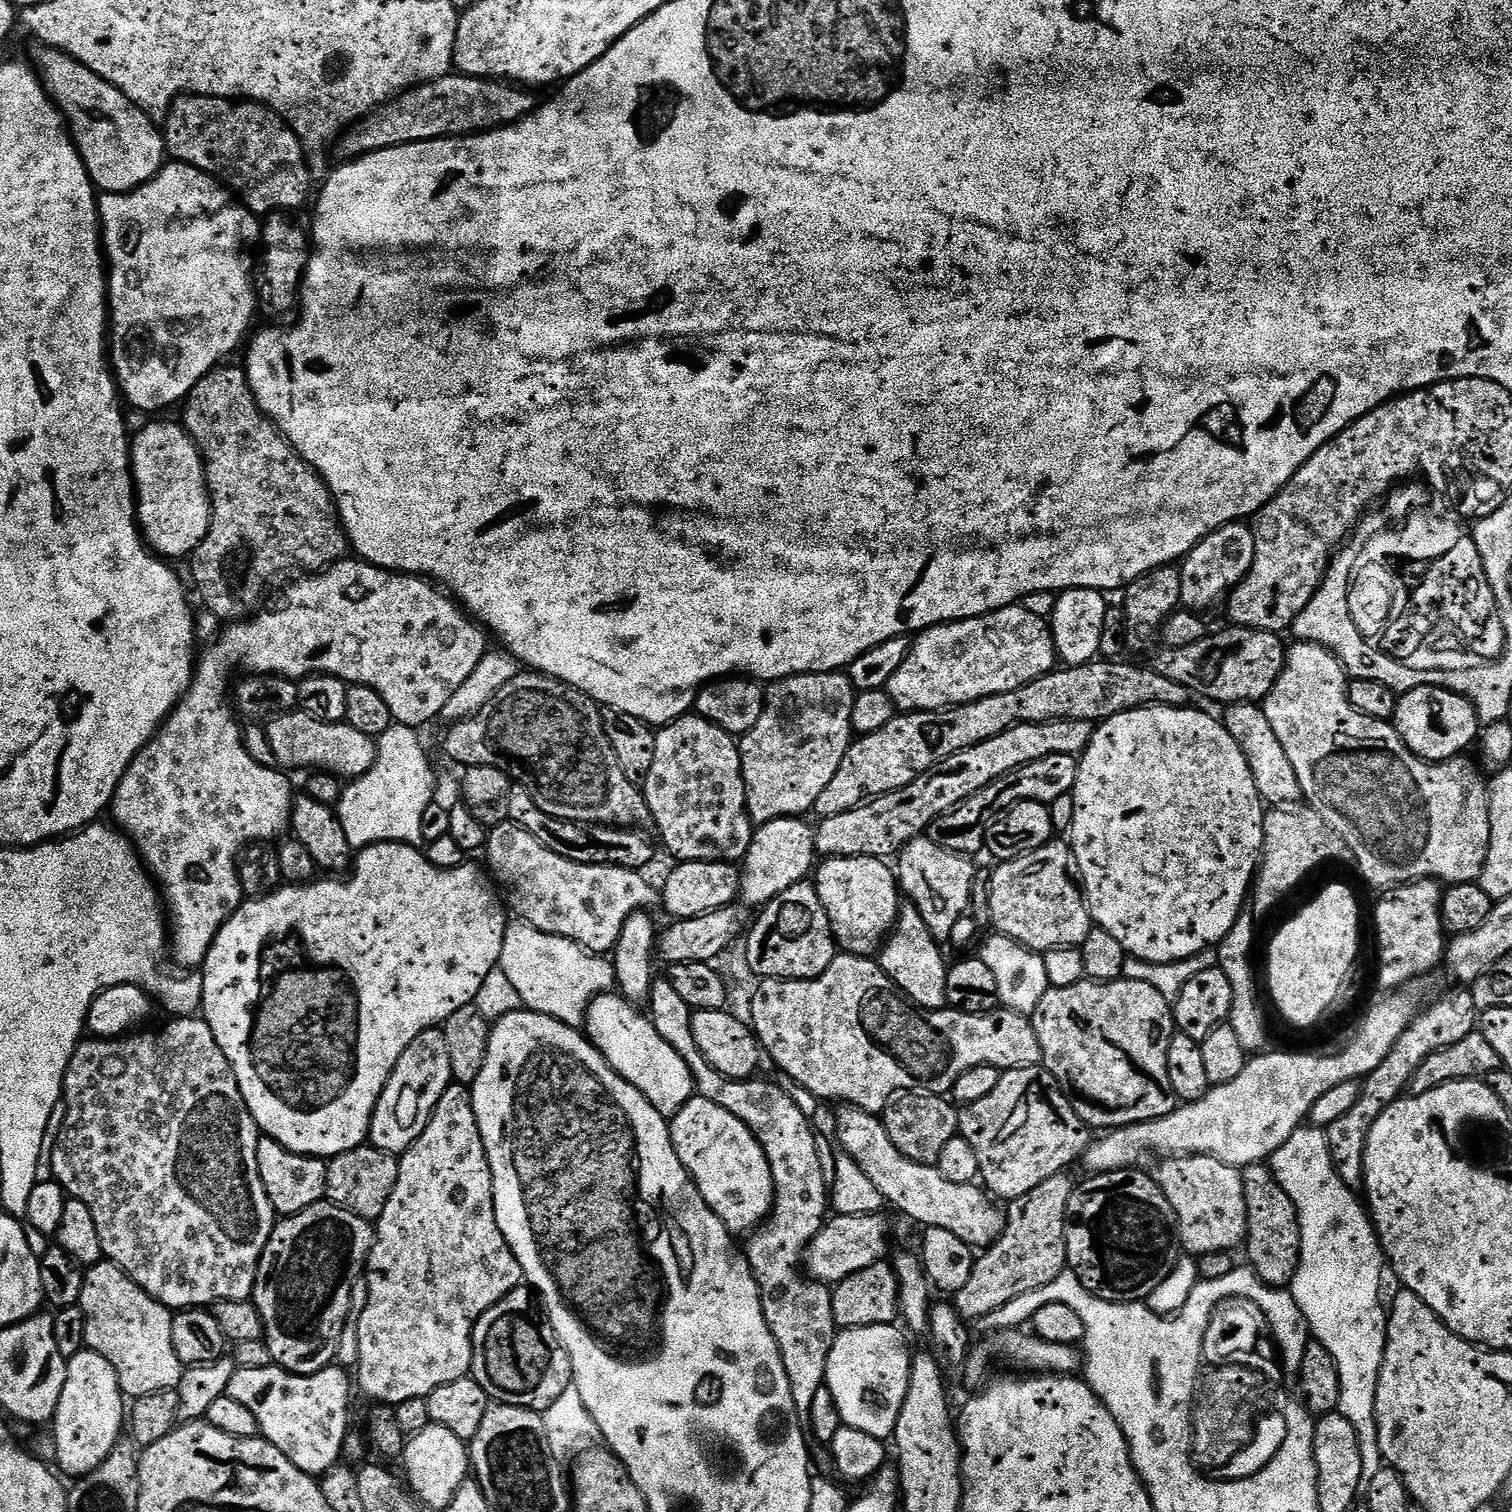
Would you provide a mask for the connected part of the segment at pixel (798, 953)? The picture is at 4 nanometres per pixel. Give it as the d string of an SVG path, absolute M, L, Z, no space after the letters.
M801 882L790 886L790 890L782 890L769 904L763 905L760 917L751 925L747 933L748 949L744 956L748 959L748 968L756 978L766 980L816 980L830 966L830 962L838 954L836 939L832 936L832 927L826 918L826 910L816 893L816 885L812 882Z

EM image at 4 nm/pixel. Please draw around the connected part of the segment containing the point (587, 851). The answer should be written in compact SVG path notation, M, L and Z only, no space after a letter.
M513 783L510 790L510 814L508 820L522 826L546 850L554 850L554 854L562 854L562 858L570 858L570 862L583 864L605 864L615 868L634 868L644 870L652 860L652 844L643 840L641 833L627 828L613 828L611 826L597 826L594 824L577 824L570 820L559 820L542 810L528 797L526 786L522 783Z

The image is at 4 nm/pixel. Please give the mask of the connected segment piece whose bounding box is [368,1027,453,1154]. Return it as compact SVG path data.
M435 1027L420 1032L418 1038L414 1038L414 1042L402 1050L402 1058L398 1058L390 1078L384 1083L372 1115L372 1125L368 1127L371 1147L393 1154L407 1152L420 1137L422 1130L426 1130L438 1106L438 1098L442 1098L451 1083L450 1050L446 1050L443 1031Z

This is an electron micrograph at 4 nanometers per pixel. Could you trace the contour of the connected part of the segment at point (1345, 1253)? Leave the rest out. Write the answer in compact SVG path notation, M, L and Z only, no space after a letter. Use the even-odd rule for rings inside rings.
M1315 1126L1296 1128L1294 1134L1290 1134L1290 1138L1286 1138L1282 1147L1271 1156L1270 1167L1282 1190L1290 1194L1290 1202L1294 1202L1294 1210L1298 1214L1300 1261L1290 1291L1294 1302L1298 1302L1298 1310L1302 1310L1306 1318L1311 1339L1326 1346L1338 1366L1338 1378L1342 1382L1338 1411L1346 1418L1346 1422L1350 1422L1350 1426L1354 1426L1354 1434L1358 1434L1358 1446L1362 1450L1362 1485L1366 1486L1382 1467L1376 1425L1376 1395L1388 1341L1388 1312L1385 1301L1384 1304L1380 1301L1384 1268L1386 1272L1384 1250L1380 1247L1380 1237L1376 1234L1376 1227L1361 1197L1348 1188L1346 1182L1342 1182L1338 1170L1334 1170L1325 1129Z

